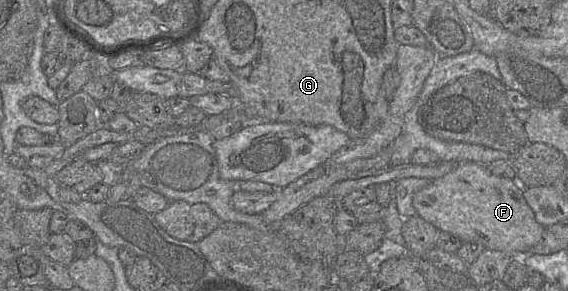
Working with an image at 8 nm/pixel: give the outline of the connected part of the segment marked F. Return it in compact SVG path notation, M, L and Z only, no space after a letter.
M462 161L446 175L433 179L430 184L413 196L412 203L417 215L435 226L439 231L448 232L462 242L481 243L485 249L502 251L514 257L522 257L538 244L545 227L539 224L533 210L523 196L523 187L517 179L493 175L487 165L474 161Z

